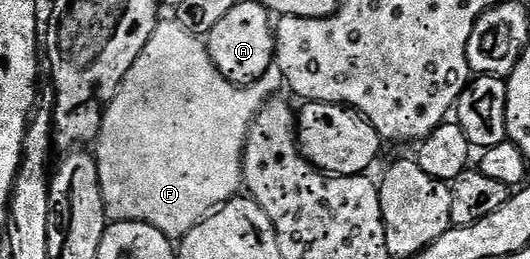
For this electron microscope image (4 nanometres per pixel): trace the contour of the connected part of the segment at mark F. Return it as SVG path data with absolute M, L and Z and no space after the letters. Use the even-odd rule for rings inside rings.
M172 17L165 18L157 23L150 41L146 41L146 49L142 49L138 61L134 61L134 65L130 65L130 73L126 73L114 101L104 112L104 124L100 130L100 138L94 144L106 217L113 223L138 221L139 223L154 225L167 239L173 241L183 239L186 233L190 233L190 229L194 229L194 225L198 225L203 219L207 219L213 211L241 194L244 187L244 146L248 141L248 135L252 132L252 123L255 122L256 115L267 105L269 99L281 94L284 86L282 69L275 65L257 83L247 85L231 83L229 79L222 77L222 73L214 65L205 40L201 36L190 34L182 24L177 23L175 18Z

